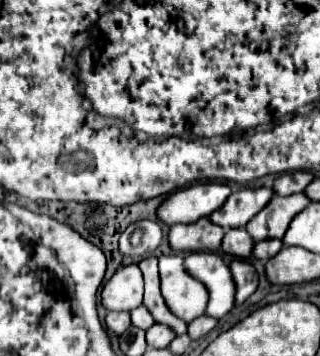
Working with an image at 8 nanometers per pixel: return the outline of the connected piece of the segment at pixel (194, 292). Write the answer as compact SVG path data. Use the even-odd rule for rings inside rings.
M181 254L159 256L159 274L161 294L165 296L165 302L173 314L185 322L205 314L209 292L201 280L189 276Z

